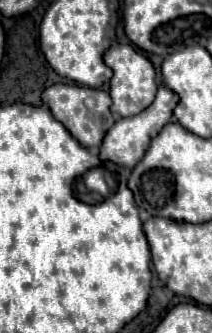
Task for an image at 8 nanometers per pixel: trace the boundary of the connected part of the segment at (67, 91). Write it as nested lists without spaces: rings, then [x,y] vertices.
[[[53,85],[43,93],[43,101],[49,105],[51,113],[55,113],[55,117],[59,117],[59,121],[63,121],[63,125],[67,125],[67,129],[71,129],[71,133],[75,133],[75,137],[79,137],[79,141],[83,141],[83,145],[87,145],[87,149],[97,151],[105,133],[111,129],[111,125],[115,123],[113,113],[111,113],[111,97],[107,91],[103,89],[91,89],[91,87],[81,87],[81,85]]]

